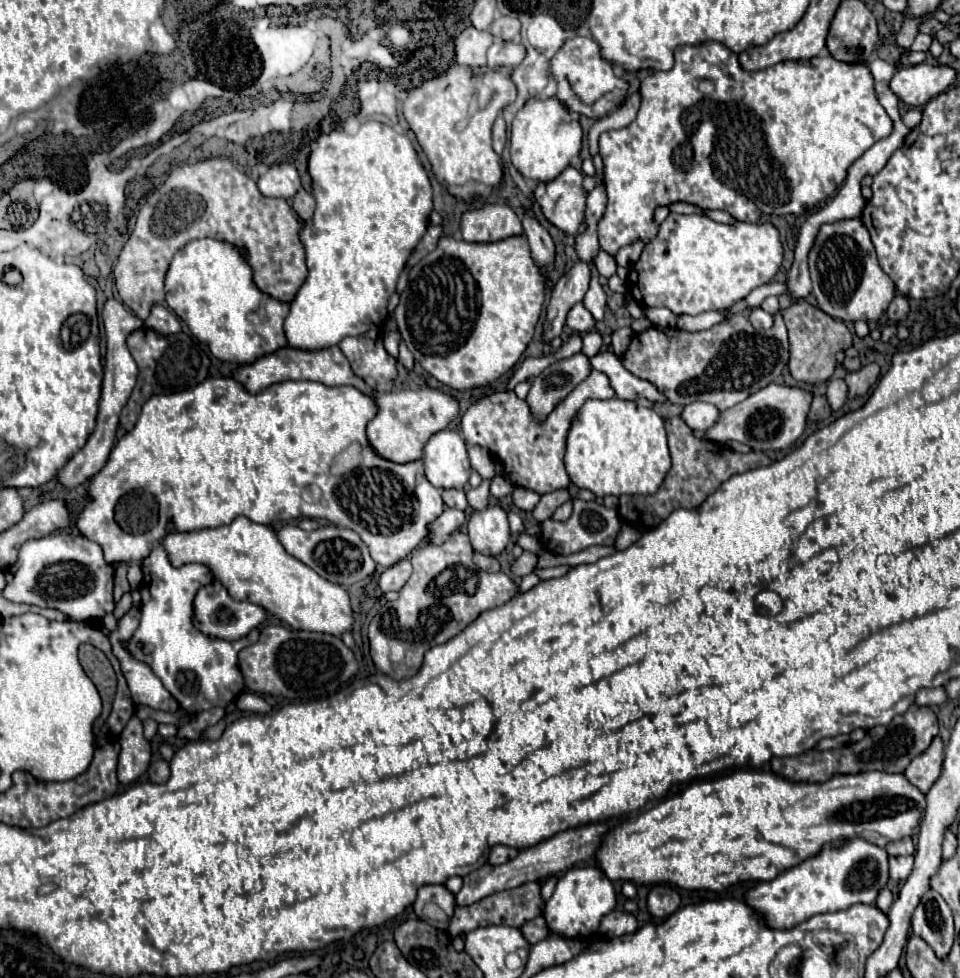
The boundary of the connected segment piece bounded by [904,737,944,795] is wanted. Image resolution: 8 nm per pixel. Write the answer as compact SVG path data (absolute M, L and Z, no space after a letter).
M936 737L932 741L932 745L928 747L928 751L924 751L924 755L918 755L904 771L904 777L920 789L920 793L928 793L930 787L938 781L938 777L942 775L942 761L944 761L944 745L940 741L940 737Z

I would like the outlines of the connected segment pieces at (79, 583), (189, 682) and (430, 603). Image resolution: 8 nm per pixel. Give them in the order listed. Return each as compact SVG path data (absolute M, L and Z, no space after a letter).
M70 533L46 535L20 547L18 561L6 571L8 585L2 595L14 603L54 607L72 621L90 621L114 611L114 573L116 565L104 559L98 543Z
M158 543L148 559L142 561L142 571L142 619L140 627L128 641L132 657L144 661L162 679L164 687L188 715L198 715L214 705L228 707L244 689L244 679L238 669L238 651L256 643L260 631L254 629L238 641L224 641L208 637L194 627L194 597L200 587L214 581L208 565L186 563L174 567L164 545Z
M454 531L442 545L424 543L412 551L412 577L400 589L400 597L386 601L368 627L370 655L382 673L392 679L414 677L422 669L422 657L430 647L452 639L482 611L504 605L520 591L506 573L486 573L476 567L472 553L468 535L460 531Z

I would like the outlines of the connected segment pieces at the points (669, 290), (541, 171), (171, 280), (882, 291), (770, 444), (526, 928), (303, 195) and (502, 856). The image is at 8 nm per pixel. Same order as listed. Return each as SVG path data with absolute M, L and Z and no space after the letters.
M670 213L666 217L666 221L660 225L660 231L658 231L656 239L652 239L644 247L640 259L630 269L630 273L628 273L628 289L632 293L632 299L636 303L646 305L646 307L668 307L676 315L700 315L700 313L706 313L706 311L722 311L722 309L732 307L736 301L744 299L752 289L768 283L776 275L780 263L782 263L782 243L780 243L776 227L772 227L770 223L734 223L734 225L722 225L722 223L716 223L716 221L712 221L712 219L704 217L704 215L676 215L676 213Z
M556 97L546 101L532 99L532 103L526 103L516 113L510 133L512 133L510 135L512 165L524 175L524 179L530 179L534 183L554 181L568 167L570 159L580 153L582 147L580 123L570 119L570 113Z
M196 239L186 243L168 267L164 289L168 307L220 361L246 365L286 347L282 325L290 305L280 303L270 295L264 297L252 281L252 269L242 251L234 245L216 239Z
M860 219L830 223L820 229L810 251L810 275L818 307L840 321L878 321L896 293L892 279L876 261L874 245Z
M770 383L768 387L760 389L756 395L750 395L736 407L722 411L720 423L716 423L716 427L710 427L706 431L706 439L712 439L716 443L726 443L732 439L756 451L788 449L804 433L810 401L812 395L802 389Z
M542 915L536 917L536 919L532 919L532 921L528 921L528 923L524 923L524 925L520 927L520 931L522 931L524 939L526 939L530 945L534 945L536 941L548 937L548 931L544 931L544 917L542 917Z
M300 189L300 191L296 193L296 197L294 197L292 207L294 207L294 211L296 211L304 221L308 221L308 219L312 219L312 215L314 215L316 201L314 201L314 197L312 197L310 193L306 193L304 189Z
M496 845L496 847L492 847L488 861L490 861L492 865L502 865L502 863L514 859L516 855L518 855L518 849L508 847L508 845Z

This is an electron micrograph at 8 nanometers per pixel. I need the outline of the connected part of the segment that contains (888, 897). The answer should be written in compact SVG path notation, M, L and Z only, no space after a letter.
M884 887L884 889L878 893L878 899L876 899L876 907L878 907L880 911L888 913L888 911L890 911L890 905L892 905L892 901L894 901L894 897L892 897L892 891L890 891L888 887Z

